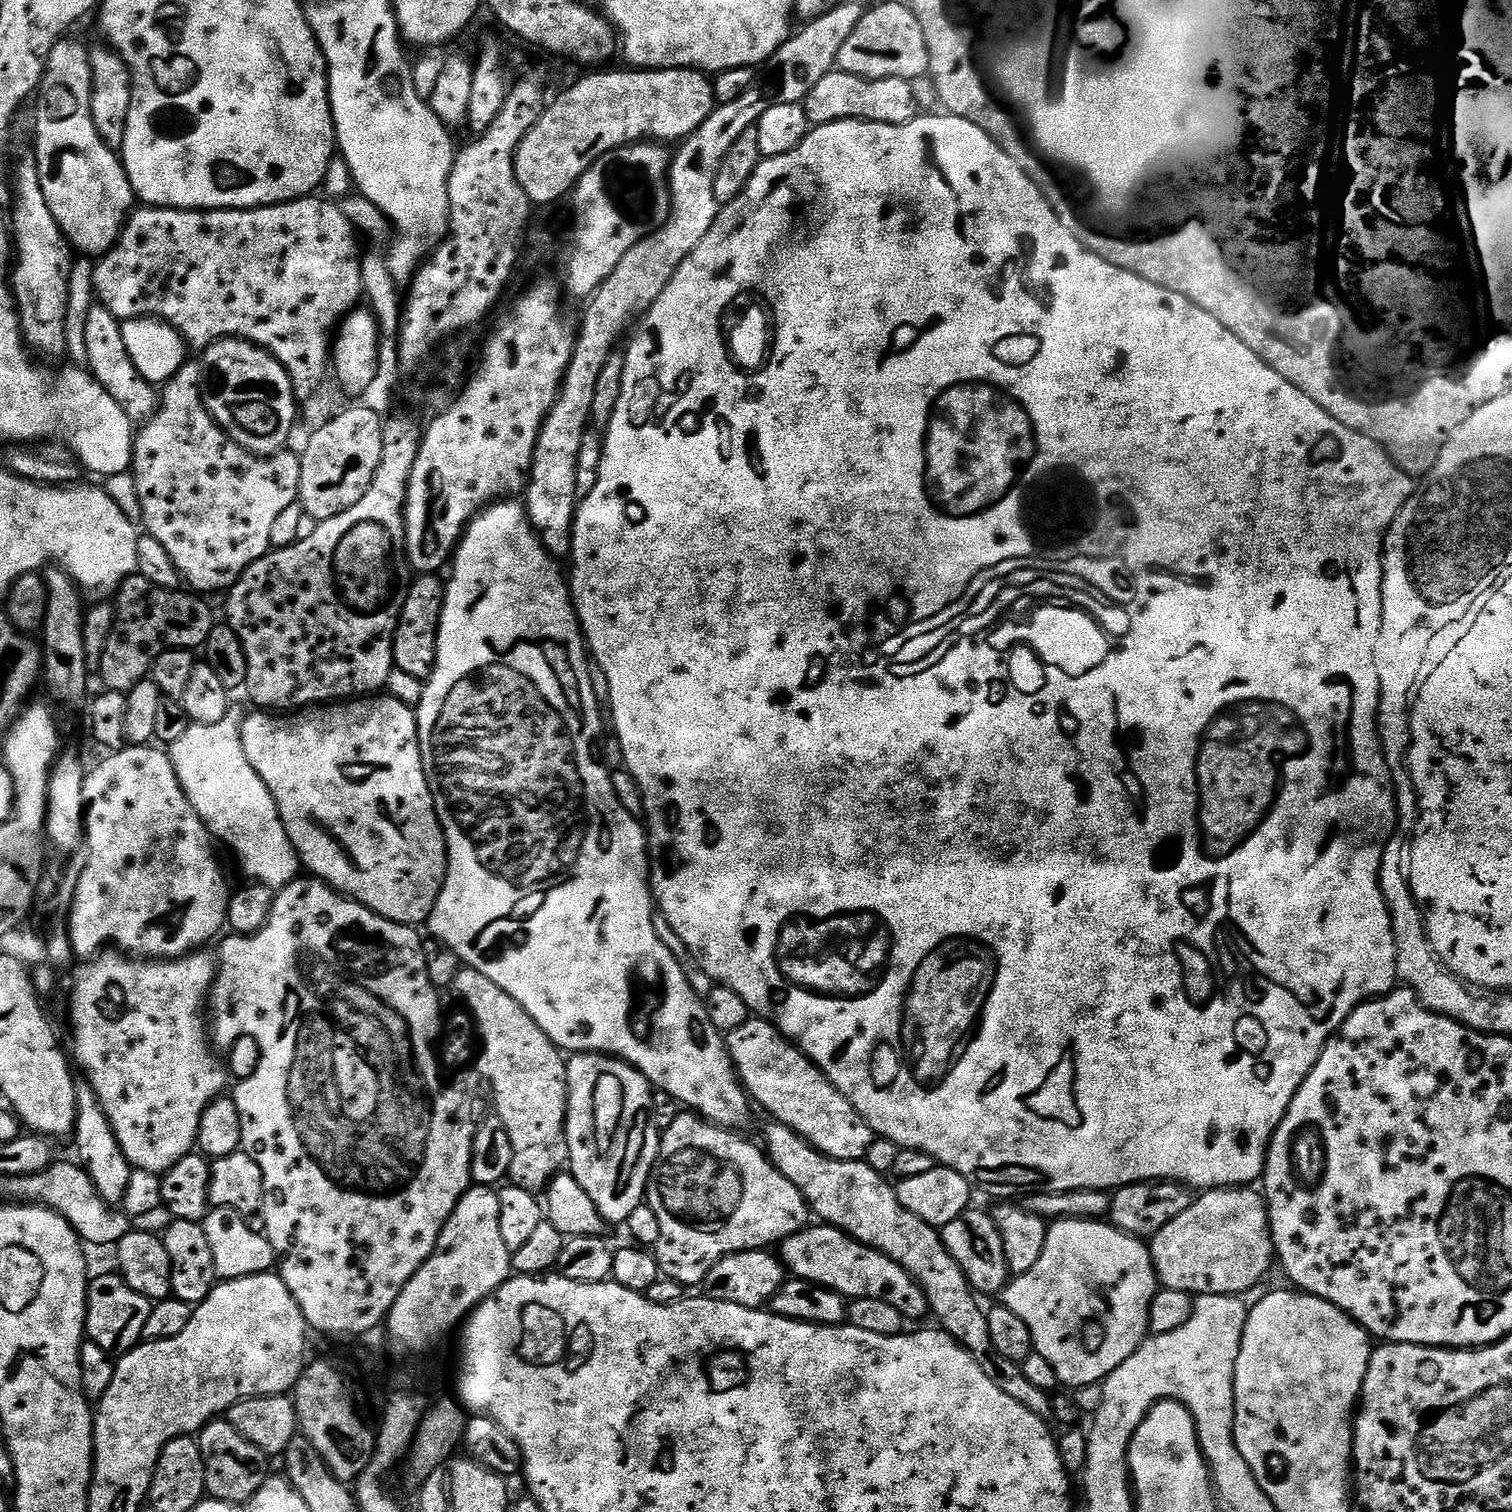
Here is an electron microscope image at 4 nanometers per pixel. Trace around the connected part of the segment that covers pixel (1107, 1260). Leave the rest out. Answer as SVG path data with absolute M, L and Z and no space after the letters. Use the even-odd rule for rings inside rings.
M1061 1218L1049 1223L1046 1246L1042 1246L1042 1258L1038 1258L1037 1264L1026 1270L1026 1274L1009 1279L1002 1293L1002 1304L1030 1326L1033 1349L1054 1366L1060 1384L1084 1390L1089 1384L1104 1381L1144 1343L1150 1332L1150 1306L1157 1291L1152 1249L1141 1237L1131 1236L1103 1219Z

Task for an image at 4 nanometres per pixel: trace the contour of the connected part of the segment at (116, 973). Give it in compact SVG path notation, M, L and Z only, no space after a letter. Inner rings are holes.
M104 950L99 954L85 959L75 965L76 973L72 976L72 1052L70 1048L70 1056L73 1061L78 1065L80 1063L80 1068L85 1072L86 1083L92 1087L96 1097L100 1099L100 1105L102 1110L106 1114L106 1118L110 1122L110 1126L114 1130L114 1138L118 1138L118 1146L122 1146L122 1154L126 1154L129 1164L132 1165L133 1169L139 1170L140 1168L144 1172L157 1172L157 1174L163 1174L170 1171L178 1162L182 1162L184 1156L189 1155L197 1147L196 1135L198 1134L198 1122L200 1121L200 1115L206 1110L206 1106L210 1102L216 1099L217 1096L221 1095L225 1091L224 1089L224 1076L226 1077L226 1068L220 1060L215 1056L217 1053L214 1051L213 1045L210 1043L210 1032L206 1027L206 1005L209 1003L209 992L212 989L212 982L216 979L216 970L218 967L218 960L215 955L212 956L208 953L208 950L197 950L189 955L181 956L174 960L154 960L151 958L133 958L131 955L125 954L119 950Z

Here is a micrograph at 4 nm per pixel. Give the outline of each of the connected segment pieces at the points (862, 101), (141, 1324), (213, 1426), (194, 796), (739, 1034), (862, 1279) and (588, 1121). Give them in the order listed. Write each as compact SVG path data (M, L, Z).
M833 70L810 90L804 100L804 113L812 126L833 124L839 120L869 120L875 124L905 124L915 120L918 109L914 102L912 81L902 78L878 78L864 80L861 76Z
M93 1275L88 1282L88 1301L86 1302L86 1322L84 1331L87 1339L92 1340L113 1358L125 1356L144 1340L146 1321L150 1319L153 1301L142 1294L130 1290L123 1276Z
M224 1418L205 1424L198 1433L198 1443L206 1470L204 1486L207 1495L214 1500L242 1505L252 1501L270 1472L269 1461L262 1449L254 1446L254 1442L242 1438L242 1434L238 1434L238 1430L234 1430L234 1426L230 1426Z
M239 719L214 722L214 726L193 723L171 744L170 755L186 798L213 837L236 855L249 881L279 890L301 875L300 858L282 826L278 806L242 750Z
M749 1018L738 1030L727 1033L726 1043L744 1091L772 1115L769 1117L775 1123L793 1128L812 1147L835 1160L867 1157L874 1133L866 1118L828 1081L828 1075L770 1021Z
M809 1226L787 1236L779 1245L778 1255L787 1271L797 1280L809 1280L815 1284L826 1286L845 1298L882 1298L882 1302L890 1302L894 1310L898 1310L909 1321L920 1320L929 1315L930 1309L926 1302L926 1294L920 1289L920 1283L914 1279L898 1262L894 1262L886 1254L858 1242L854 1237L847 1236L840 1228L831 1226Z
M582 1052L567 1061L568 1117L564 1133L568 1135L568 1158L572 1177L594 1198L594 1206L609 1224L623 1225L640 1204L645 1203L648 1179L660 1153L662 1132L655 1127L650 1115L654 1089L647 1078L632 1064L615 1056L598 1052Z

